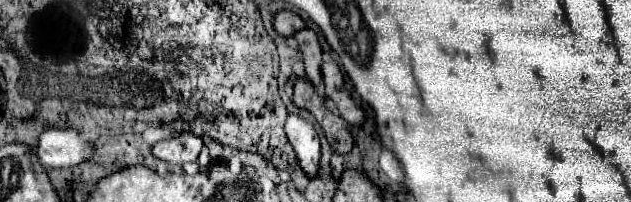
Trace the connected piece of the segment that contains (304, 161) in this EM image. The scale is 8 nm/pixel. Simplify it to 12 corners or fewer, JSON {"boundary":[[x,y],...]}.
{"boundary":[[289,115],[285,133],[299,169],[313,179],[319,171],[315,127]]}

